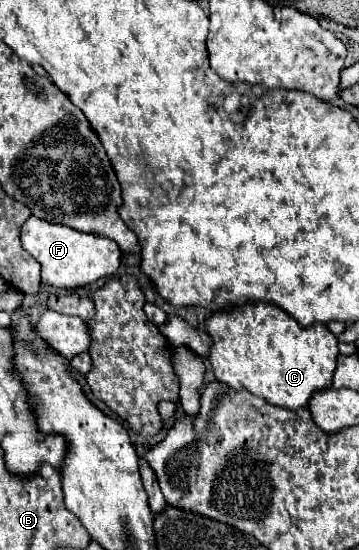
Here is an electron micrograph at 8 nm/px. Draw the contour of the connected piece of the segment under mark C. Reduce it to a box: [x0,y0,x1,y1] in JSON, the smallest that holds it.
[206,303,338,409]

